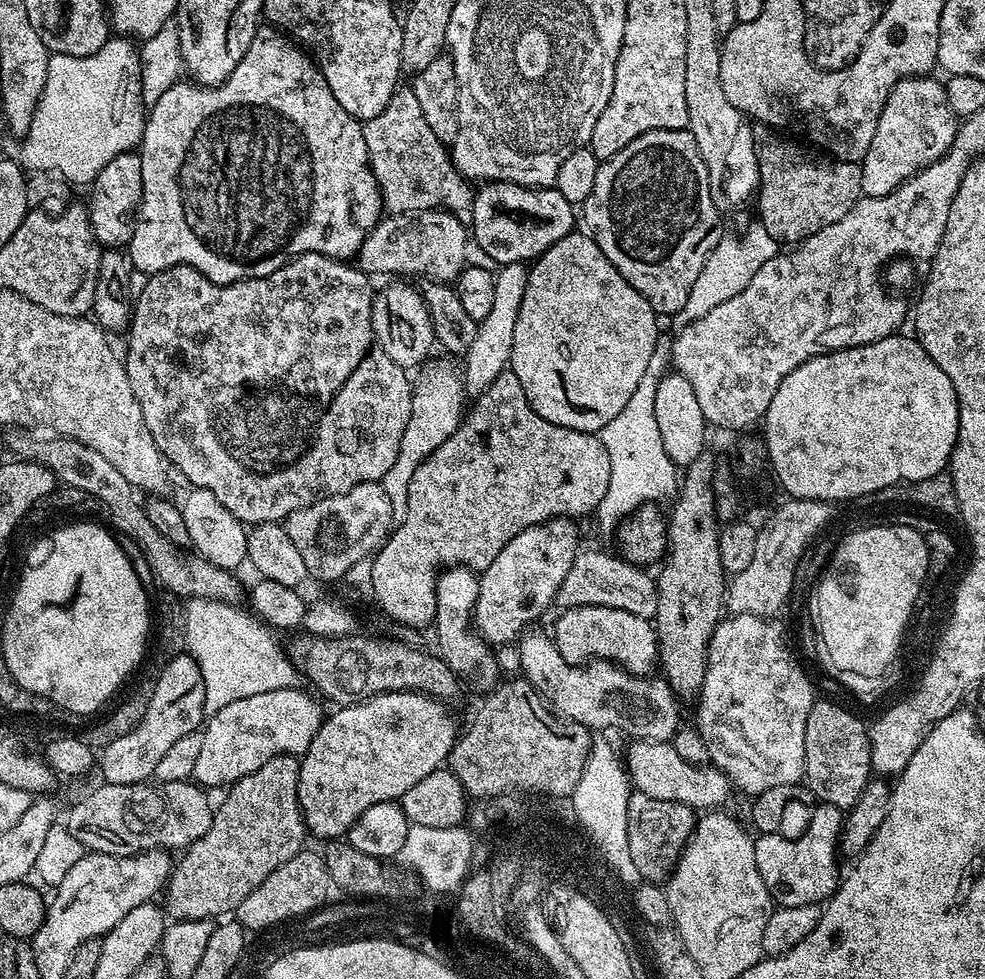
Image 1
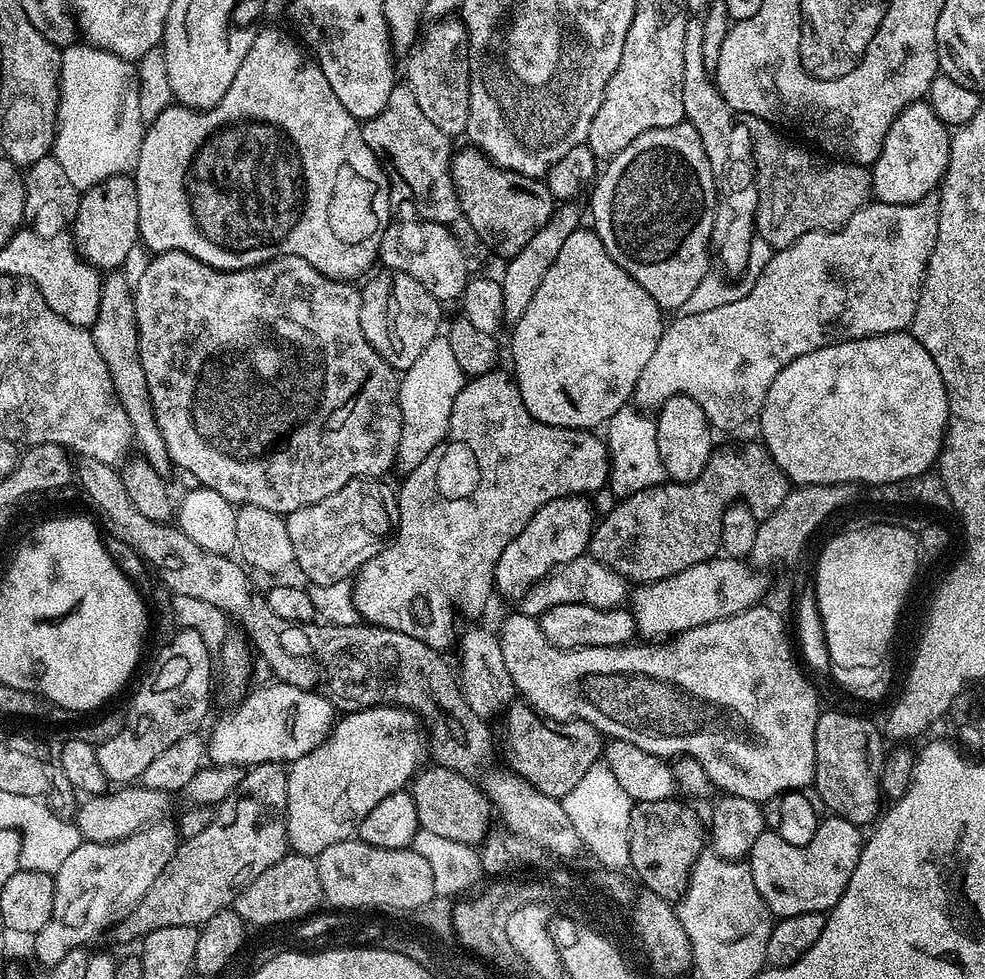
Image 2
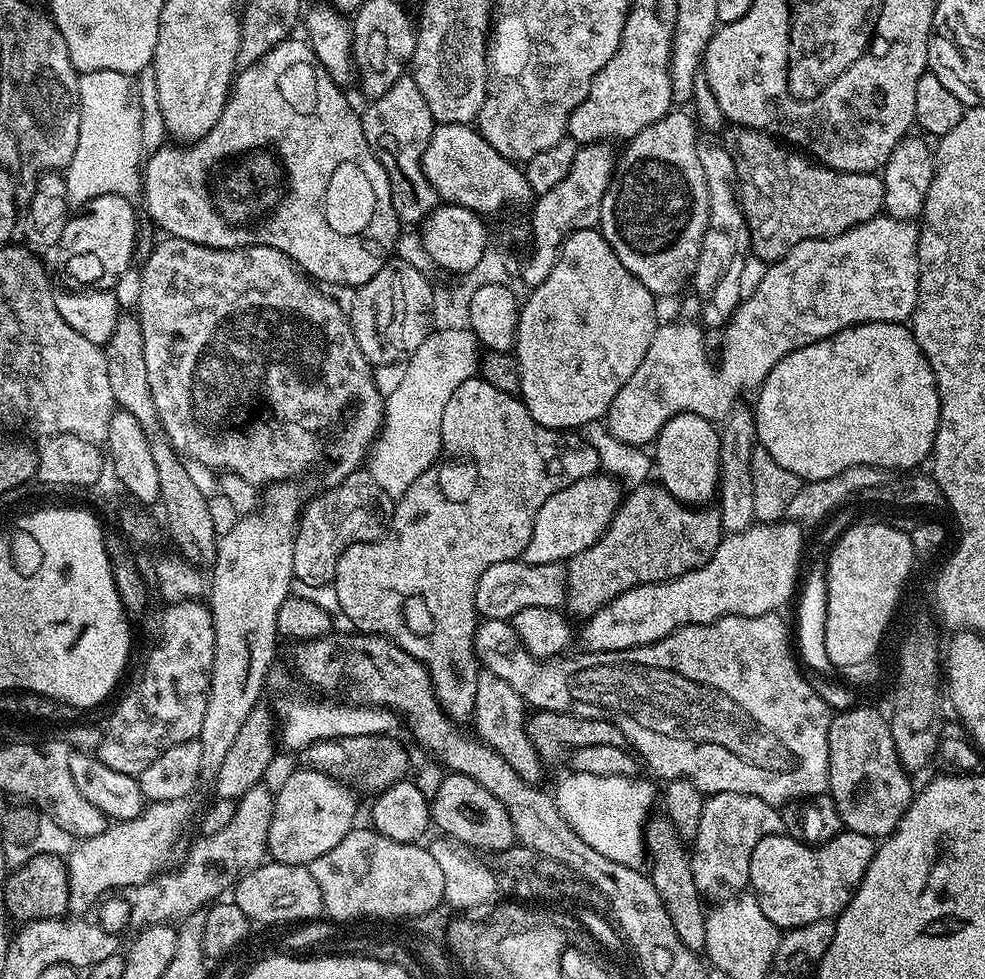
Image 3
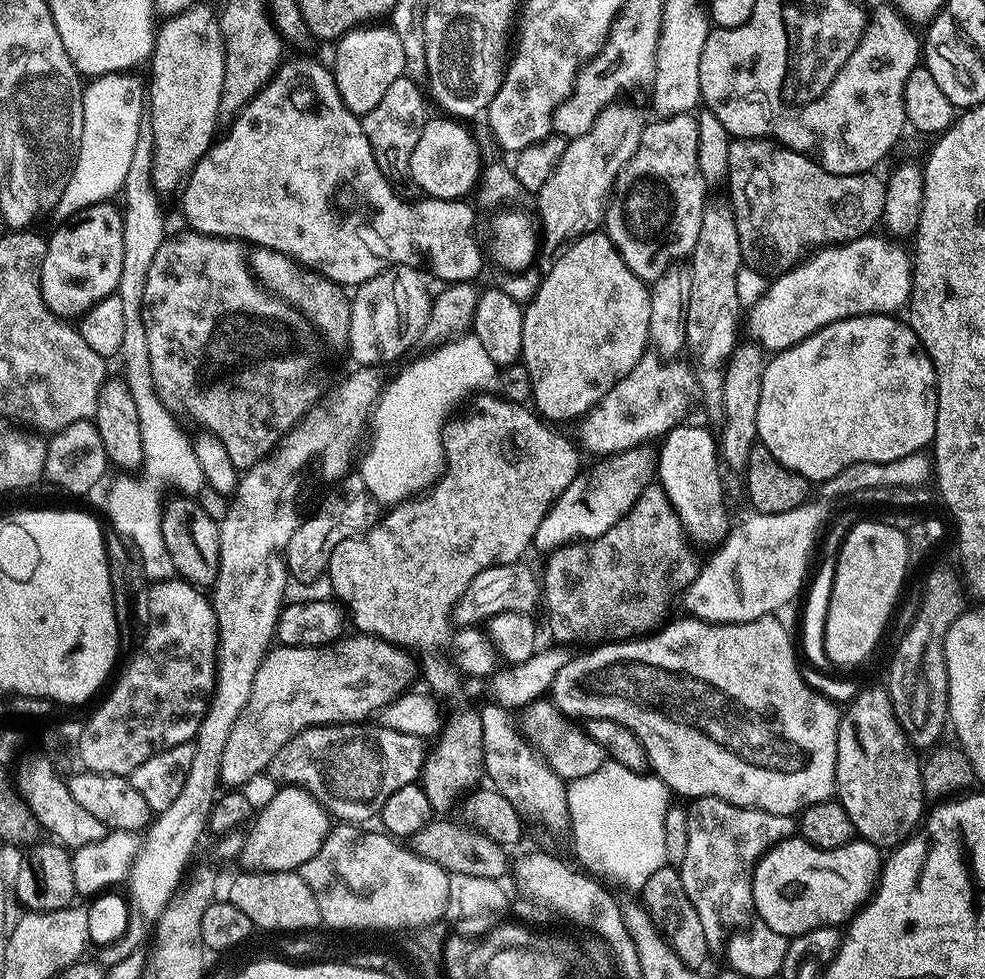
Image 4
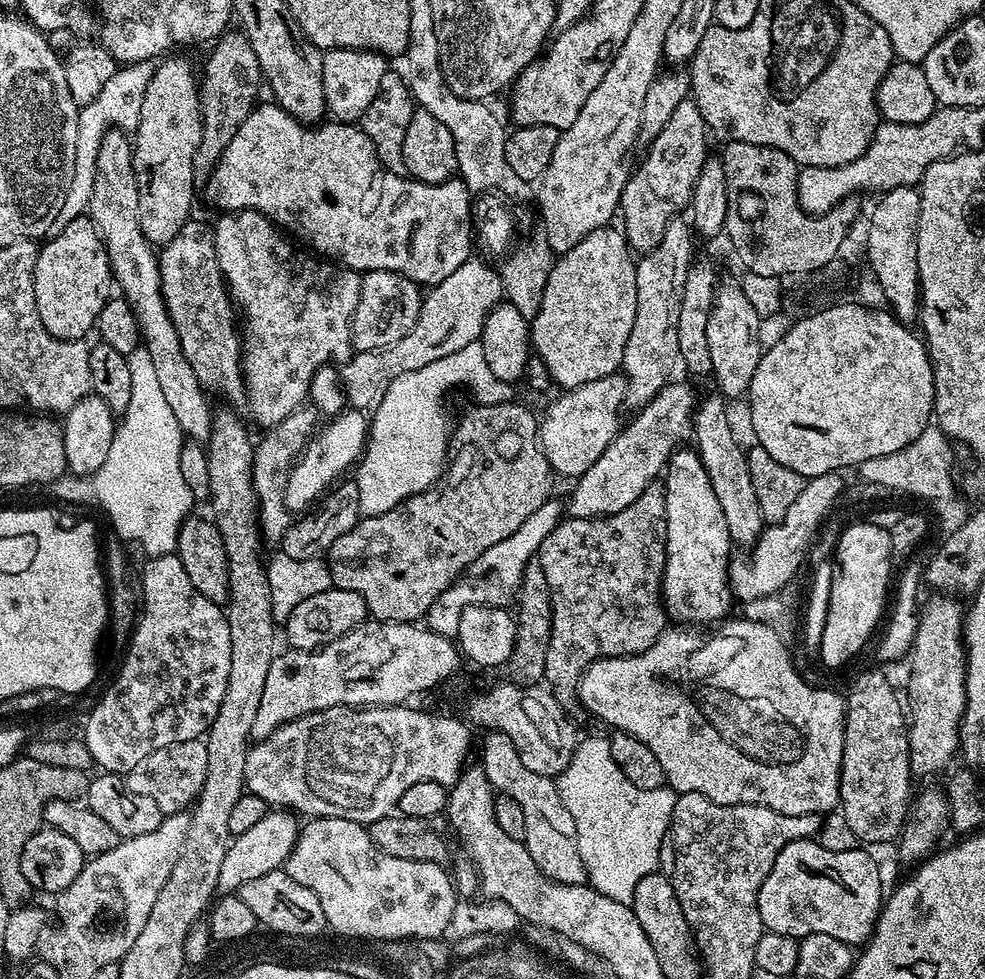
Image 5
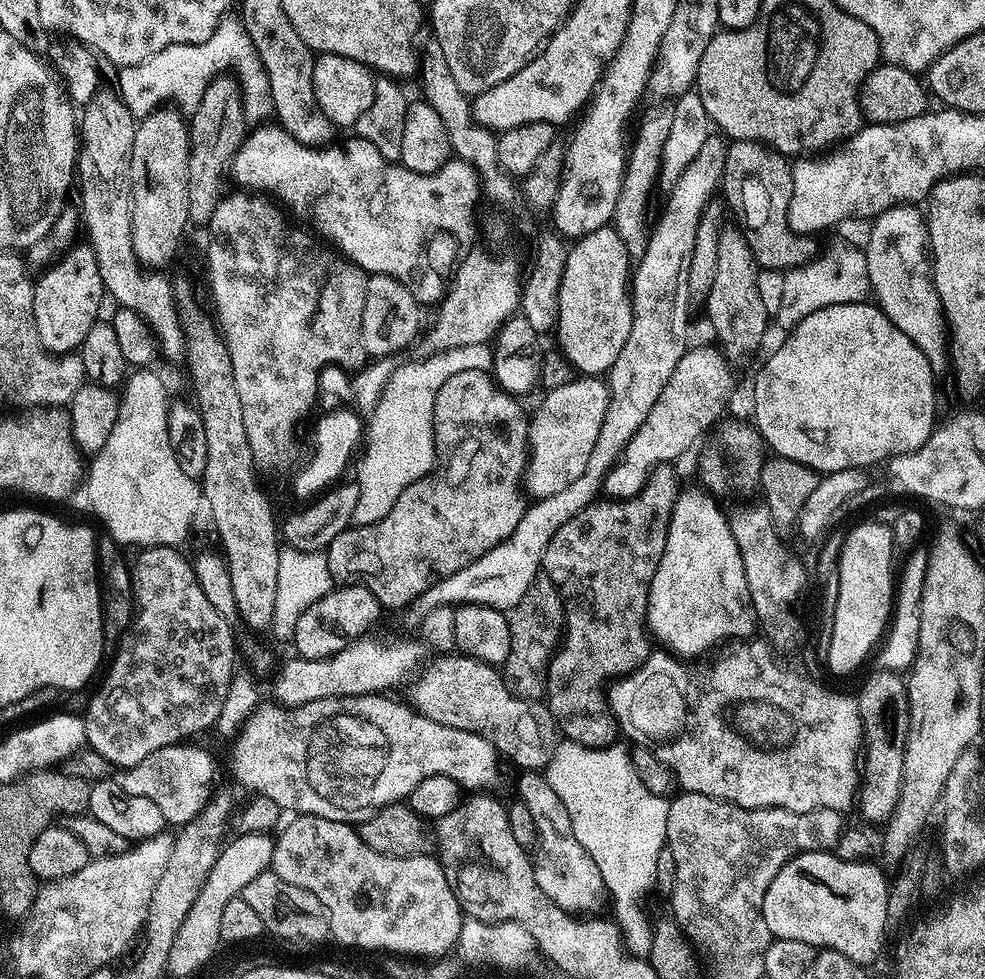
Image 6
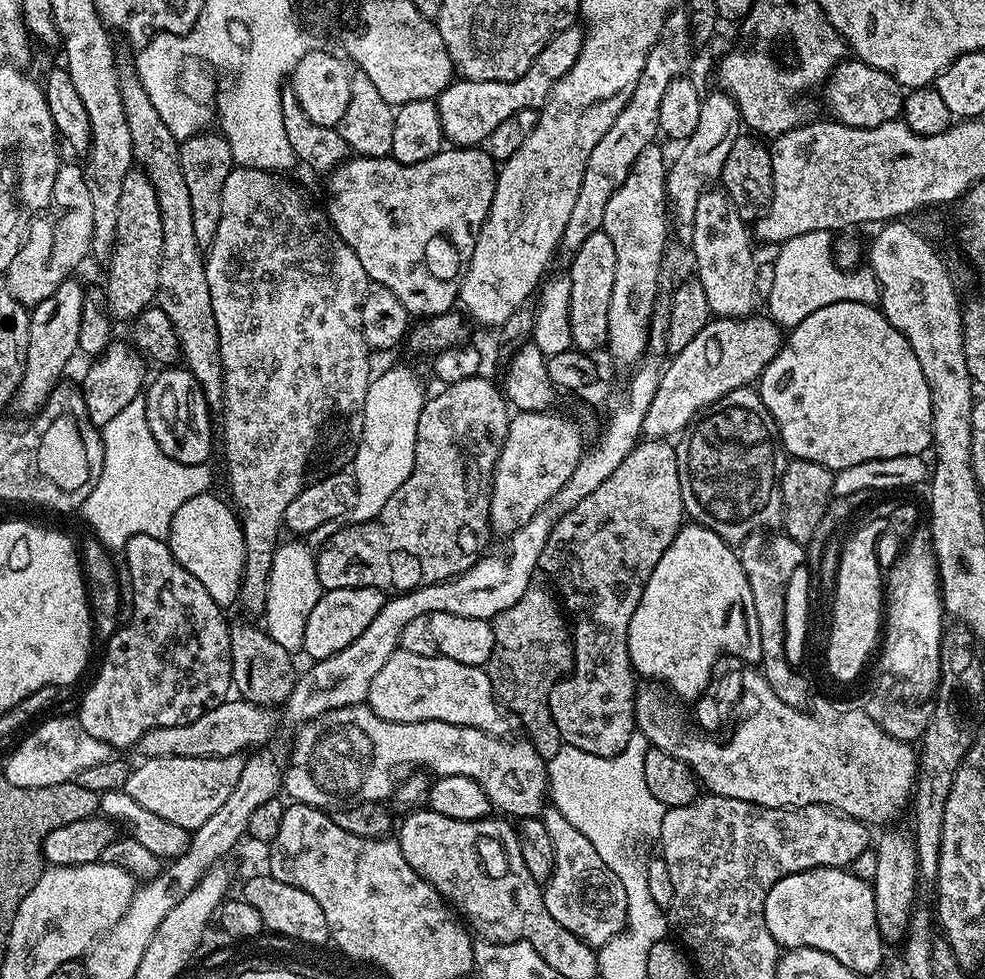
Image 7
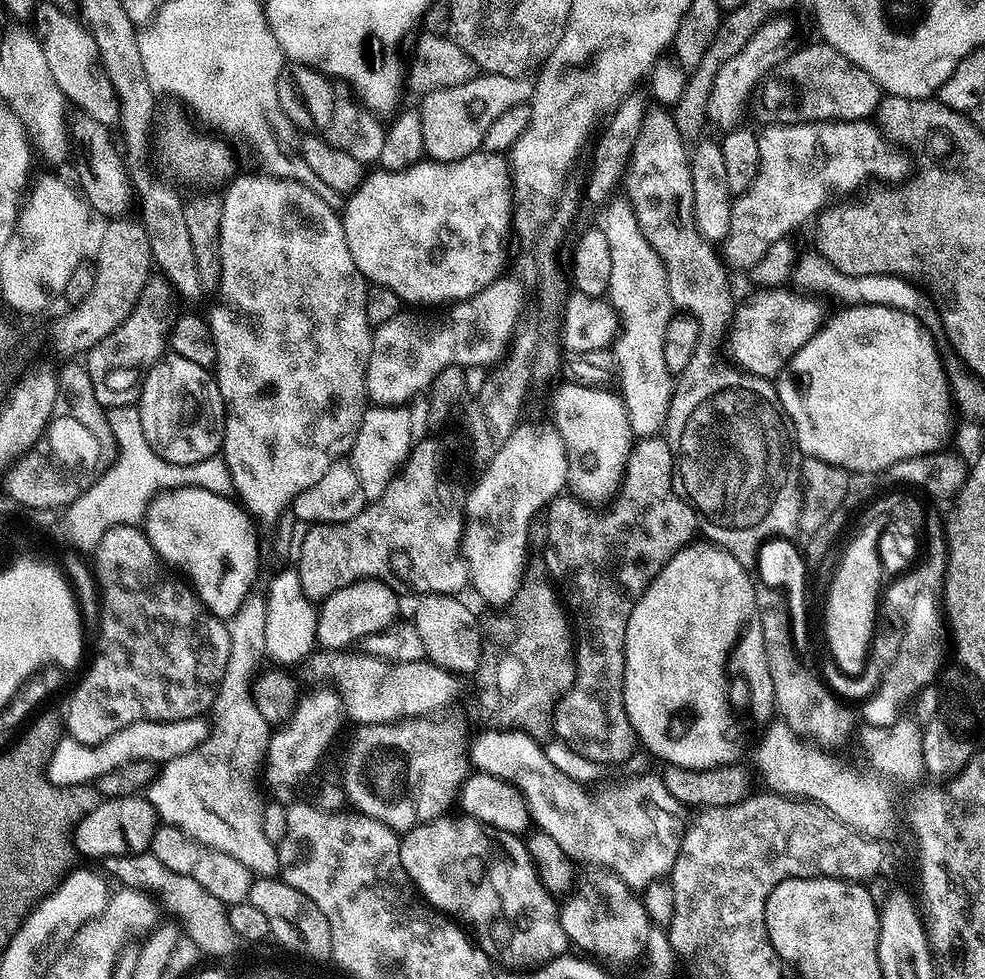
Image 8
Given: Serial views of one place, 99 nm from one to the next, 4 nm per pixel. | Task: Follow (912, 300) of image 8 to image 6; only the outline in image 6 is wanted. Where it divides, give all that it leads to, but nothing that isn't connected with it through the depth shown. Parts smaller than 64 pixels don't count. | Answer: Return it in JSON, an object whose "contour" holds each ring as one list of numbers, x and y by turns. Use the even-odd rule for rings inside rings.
{"contour":[[836,240,818,258,810,258,785,273,782,301,779,310,774,314,774,320,775,323,777,320,783,330,791,330,816,310,830,305,867,303,870,297,869,271,866,270,863,249]]}

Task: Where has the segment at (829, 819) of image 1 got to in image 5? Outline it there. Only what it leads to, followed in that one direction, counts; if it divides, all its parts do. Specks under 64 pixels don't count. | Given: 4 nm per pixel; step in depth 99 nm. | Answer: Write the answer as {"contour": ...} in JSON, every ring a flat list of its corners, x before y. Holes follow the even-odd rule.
{"contour":[[815,839,787,844,758,894,758,910,765,929,797,938,811,932,830,934,838,942,867,944,876,929,886,888,884,892,879,866,870,853,862,851,857,847,835,853,824,849]]}

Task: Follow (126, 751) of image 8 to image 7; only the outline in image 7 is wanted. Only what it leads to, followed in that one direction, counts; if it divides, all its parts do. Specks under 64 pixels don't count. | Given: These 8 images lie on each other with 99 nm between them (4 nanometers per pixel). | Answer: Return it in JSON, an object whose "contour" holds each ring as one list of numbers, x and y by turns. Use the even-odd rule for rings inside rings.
{"contour":[[229,698,223,704,206,710,202,718,194,718,194,722,186,722,182,726,151,728,138,741,139,755,144,758,235,756,243,753,243,748,251,749,269,743,268,739,272,736,272,715,269,709,260,708,248,700],[56,716,45,724,37,723,32,733,13,750,2,768,2,774,19,788,53,788,56,784,75,781,77,775,99,763,113,759,111,744,94,738,80,725,79,719]]}

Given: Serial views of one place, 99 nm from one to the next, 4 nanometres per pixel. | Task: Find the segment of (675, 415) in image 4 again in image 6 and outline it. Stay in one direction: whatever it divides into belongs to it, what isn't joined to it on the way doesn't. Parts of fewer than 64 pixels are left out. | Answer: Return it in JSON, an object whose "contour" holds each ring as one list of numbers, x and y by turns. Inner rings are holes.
{"contour":[[577,378,566,386,558,386,551,389,547,393,548,397,541,402,536,408,536,413,531,413,530,423,528,426,528,450,526,452,526,467,522,477,523,487,532,495,532,498,541,500,542,498,550,498,550,494,558,494,558,490,566,490,566,486,570,486,570,482,574,482,574,478,578,478,578,474,582,474,582,470,586,468,586,462,590,460,590,450,594,448,594,442,598,440,598,430,604,421,606,406,608,405,608,386,603,379,600,378]]}

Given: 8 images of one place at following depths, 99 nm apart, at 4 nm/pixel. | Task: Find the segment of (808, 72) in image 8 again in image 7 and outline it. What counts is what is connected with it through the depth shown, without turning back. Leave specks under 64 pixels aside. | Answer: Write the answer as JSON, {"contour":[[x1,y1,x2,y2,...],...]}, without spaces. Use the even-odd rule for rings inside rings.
{"contour":[[845,58,822,85,831,119,851,128,873,128,891,124,903,113,905,89,890,74,855,58]]}

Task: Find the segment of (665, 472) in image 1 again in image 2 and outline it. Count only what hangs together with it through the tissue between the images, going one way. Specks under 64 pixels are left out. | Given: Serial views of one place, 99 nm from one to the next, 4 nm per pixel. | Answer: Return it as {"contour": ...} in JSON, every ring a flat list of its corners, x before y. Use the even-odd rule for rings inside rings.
{"contour":[[625,406,611,416,606,425,606,443,610,457,610,488,625,496,641,489,663,483,666,473,661,455,658,454,656,423,647,413,632,406]]}

